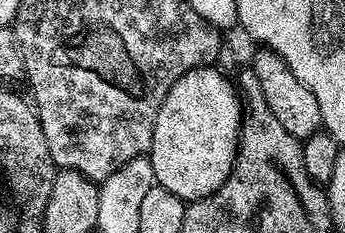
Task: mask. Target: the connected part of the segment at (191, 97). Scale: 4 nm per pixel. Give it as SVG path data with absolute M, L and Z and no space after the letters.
M216 65L196 66L191 72L179 76L167 92L159 108L159 116L153 129L153 149L147 157L153 163L156 185L175 192L186 203L198 202L211 196L231 176L231 168L237 159L237 141L241 135L241 96L232 77L217 71Z

